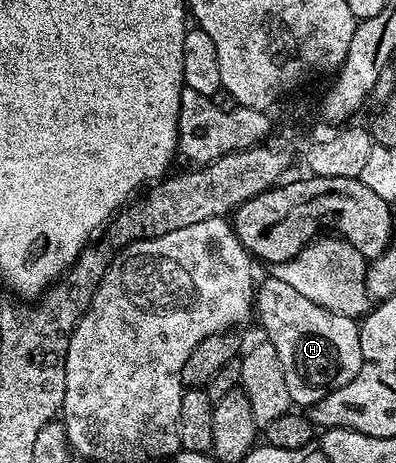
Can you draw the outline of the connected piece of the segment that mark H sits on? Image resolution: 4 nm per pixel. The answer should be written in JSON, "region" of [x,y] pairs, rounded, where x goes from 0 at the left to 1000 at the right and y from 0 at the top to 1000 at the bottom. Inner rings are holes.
{"region":[[[684,594],[659,613],[654,607],[641,631],[641,674],[649,685],[657,680],[657,700],[677,724],[669,726],[674,741],[692,747],[697,784],[722,808],[722,836],[732,842],[740,875],[785,877],[821,864],[836,847],[881,829],[919,786],[909,700],[891,685],[836,674],[783,652],[783,644],[763,644],[763,635],[753,635],[753,626],[740,626],[725,609]]]}

